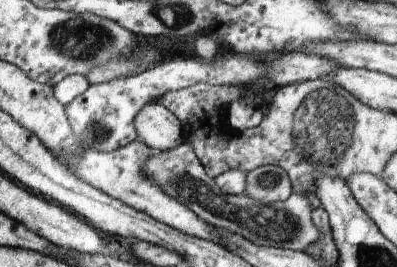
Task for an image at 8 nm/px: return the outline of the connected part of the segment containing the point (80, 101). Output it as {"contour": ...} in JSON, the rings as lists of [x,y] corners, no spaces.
{"contour":[[[228,53],[224,56],[217,56],[213,60],[204,60],[200,57],[188,58],[183,60],[172,57],[170,62],[163,62],[159,66],[154,66],[150,70],[142,71],[136,75],[129,75],[128,77],[116,78],[114,81],[101,84],[91,84],[85,94],[77,97],[73,102],[65,106],[65,110],[70,118],[70,124],[79,138],[81,143],[85,146],[85,150],[94,151],[114,151],[119,147],[124,147],[130,142],[136,141],[137,131],[134,125],[134,120],[139,114],[139,111],[144,108],[146,104],[156,102],[165,93],[170,91],[177,91],[200,83],[220,86],[237,86],[246,84],[248,82],[263,82],[263,77],[267,76],[267,66],[262,62],[244,55],[236,55],[235,53]]]}

